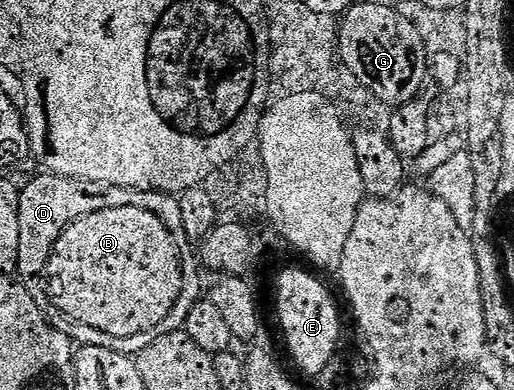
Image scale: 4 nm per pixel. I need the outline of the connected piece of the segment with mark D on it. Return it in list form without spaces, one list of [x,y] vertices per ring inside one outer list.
[[[41,172],[38,178],[20,187],[19,200],[20,247],[19,262],[16,277],[31,292],[31,300],[35,300],[35,308],[53,325],[63,336],[67,336],[78,347],[94,346],[107,348],[111,352],[136,356],[147,348],[147,344],[155,344],[157,336],[167,336],[178,333],[187,320],[189,306],[178,305],[176,310],[167,312],[154,332],[139,332],[139,336],[109,336],[107,332],[99,332],[99,328],[91,328],[87,324],[79,324],[79,320],[71,320],[49,298],[49,287],[45,279],[45,269],[49,263],[51,252],[59,240],[59,236],[75,220],[83,216],[91,216],[91,212],[103,212],[103,208],[143,208],[147,212],[155,212],[163,224],[174,233],[181,234],[183,230],[183,216],[179,212],[177,198],[171,194],[161,194],[159,191],[132,190],[129,187],[115,187],[107,183],[87,182],[83,179],[61,178],[59,175]]]

